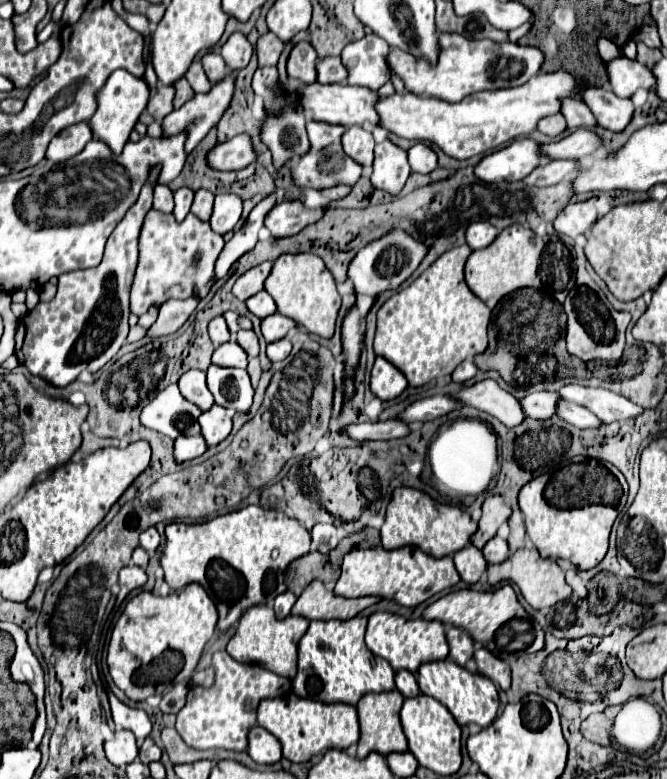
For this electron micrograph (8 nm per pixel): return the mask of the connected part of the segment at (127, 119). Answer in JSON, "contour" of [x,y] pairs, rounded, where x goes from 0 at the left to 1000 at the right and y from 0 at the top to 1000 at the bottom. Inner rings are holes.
{"contour":[[[175,89],[166,94],[157,114],[148,117],[148,137],[145,145],[133,153],[142,178],[157,181],[169,196],[181,196],[187,184],[193,181],[193,171],[202,166],[211,145],[220,140],[220,130],[226,125],[226,114],[214,99],[202,99],[187,89]]]}

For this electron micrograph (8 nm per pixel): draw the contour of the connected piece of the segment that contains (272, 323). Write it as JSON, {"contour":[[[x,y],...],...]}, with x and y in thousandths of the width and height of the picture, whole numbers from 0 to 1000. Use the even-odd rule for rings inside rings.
{"contour":[[[409,402],[391,412],[391,427],[400,440],[412,440],[412,438],[424,435],[433,427],[433,422],[439,422],[439,420],[442,420],[442,415],[421,402]]]}

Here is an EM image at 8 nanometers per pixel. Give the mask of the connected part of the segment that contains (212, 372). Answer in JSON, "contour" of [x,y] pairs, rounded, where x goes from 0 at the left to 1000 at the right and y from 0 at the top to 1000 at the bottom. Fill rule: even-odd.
{"contour":[[[316,469],[310,474],[310,497],[322,517],[346,528],[373,528],[379,520],[379,497],[367,474],[340,474]]]}

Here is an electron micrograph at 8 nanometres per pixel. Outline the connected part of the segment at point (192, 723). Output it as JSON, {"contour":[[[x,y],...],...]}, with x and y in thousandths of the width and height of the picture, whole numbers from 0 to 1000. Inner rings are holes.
{"contour":[[[340,836],[319,841],[322,879],[316,884],[286,882],[277,908],[265,918],[265,938],[274,951],[292,961],[370,961],[370,941],[382,931],[385,905],[391,897],[418,895],[436,887],[436,874],[424,872],[391,854],[367,854],[352,849]]]}

